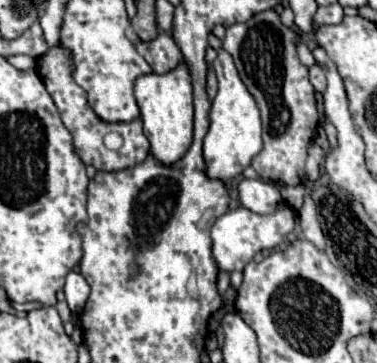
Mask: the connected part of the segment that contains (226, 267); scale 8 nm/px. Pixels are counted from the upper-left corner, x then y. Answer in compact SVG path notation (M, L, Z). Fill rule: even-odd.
M281 204L279 210L271 216L259 216L247 208L237 208L237 210L223 214L213 224L213 228L211 228L211 240L213 240L211 254L213 254L219 270L223 270L223 272L243 270L245 264L249 264L253 260L255 252L277 248L293 228L295 228L295 212L287 204Z

